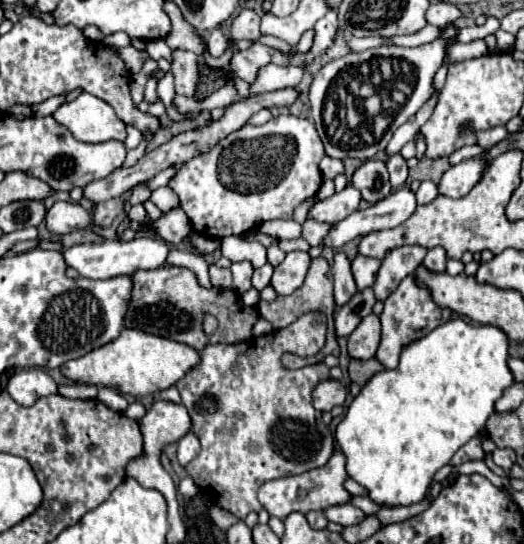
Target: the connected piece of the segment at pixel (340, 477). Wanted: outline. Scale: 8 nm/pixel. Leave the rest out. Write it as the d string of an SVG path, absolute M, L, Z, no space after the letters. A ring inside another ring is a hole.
M339 449L333 451L331 459L319 467L305 471L301 475L291 475L291 477L281 477L275 481L267 481L259 489L259 503L265 507L265 511L281 521L285 521L291 513L309 513L309 511L325 511L327 507L333 505L345 505L351 501L351 493L345 489L345 481L349 479L345 465L343 465L343 453Z

